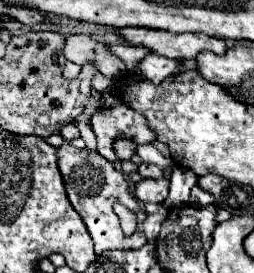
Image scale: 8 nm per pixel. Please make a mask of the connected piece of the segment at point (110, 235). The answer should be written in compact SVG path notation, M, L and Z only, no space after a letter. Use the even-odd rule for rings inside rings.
M64 142L56 150L56 156L58 156L58 168L62 172L68 200L72 202L74 210L82 216L82 220L86 224L86 228L94 240L94 252L102 254L112 248L118 248L118 250L142 248L146 244L146 236L142 230L142 222L146 220L146 212L140 208L140 202L130 194L130 186L128 186L126 176L120 170L116 170L116 166L112 162L108 162L106 158L102 158L98 152L78 150L70 142ZM116 202L128 206L138 216L138 230L132 236L124 236L124 232L120 228L120 220L118 220L116 212L112 210L112 206Z

